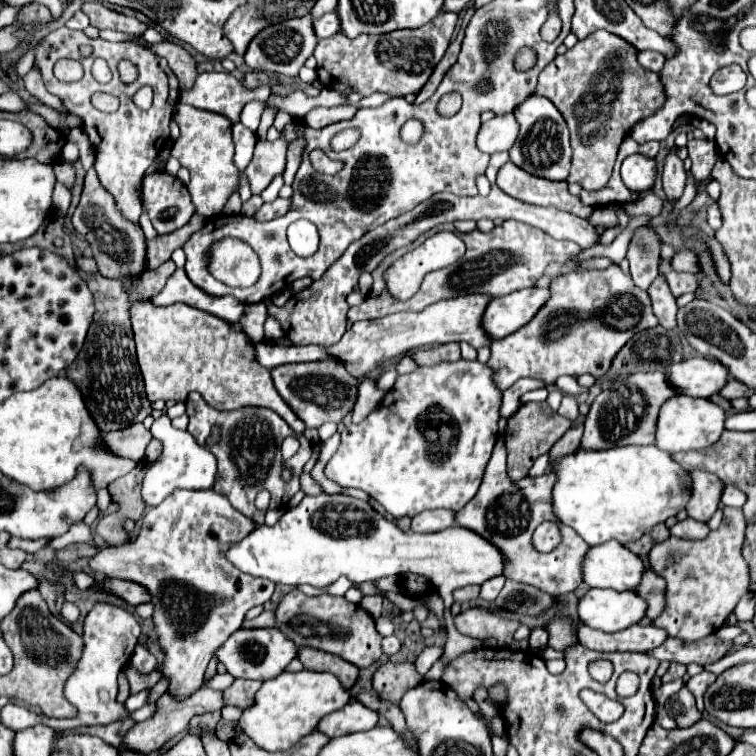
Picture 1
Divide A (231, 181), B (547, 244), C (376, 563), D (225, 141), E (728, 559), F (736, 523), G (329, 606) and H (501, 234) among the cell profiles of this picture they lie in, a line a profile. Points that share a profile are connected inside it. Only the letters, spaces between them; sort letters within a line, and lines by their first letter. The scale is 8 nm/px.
A D
B H
C
E F
G

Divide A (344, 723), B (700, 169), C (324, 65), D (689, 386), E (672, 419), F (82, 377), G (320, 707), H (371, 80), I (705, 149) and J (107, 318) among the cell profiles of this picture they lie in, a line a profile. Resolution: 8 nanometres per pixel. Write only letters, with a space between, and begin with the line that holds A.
A
B I
C H
D
E
F J
G

